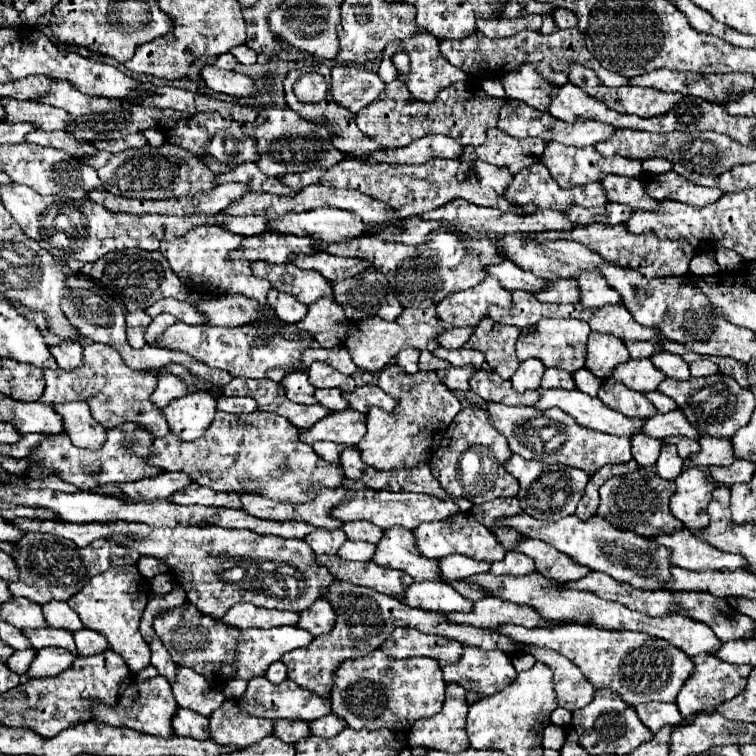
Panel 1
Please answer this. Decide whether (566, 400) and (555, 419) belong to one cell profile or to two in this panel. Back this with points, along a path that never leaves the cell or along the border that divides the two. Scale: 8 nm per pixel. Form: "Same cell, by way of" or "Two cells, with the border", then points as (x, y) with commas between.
Two cells, with the border (535, 406), (541, 410), (551, 409), (552, 407), (560, 408), (564, 413), (571, 415), (578, 425), (586, 429), (631, 437)

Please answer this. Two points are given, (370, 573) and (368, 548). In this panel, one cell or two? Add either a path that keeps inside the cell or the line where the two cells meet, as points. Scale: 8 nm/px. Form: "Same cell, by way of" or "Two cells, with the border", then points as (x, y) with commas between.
Two cells, with the border (337, 554), (338, 557), (341, 557), (342, 559), (348, 561), (368, 562), (372, 560)

